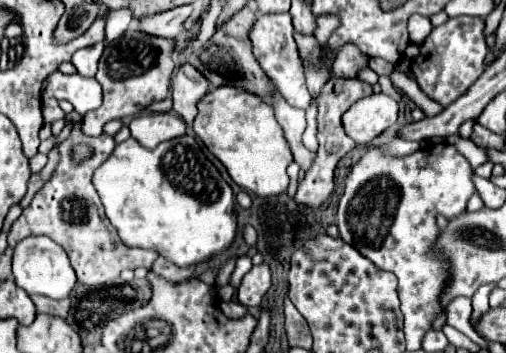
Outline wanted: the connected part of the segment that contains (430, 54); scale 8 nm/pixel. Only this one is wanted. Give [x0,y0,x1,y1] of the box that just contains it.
[410,17,488,107]

